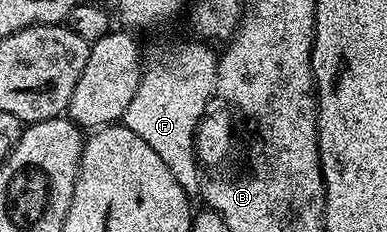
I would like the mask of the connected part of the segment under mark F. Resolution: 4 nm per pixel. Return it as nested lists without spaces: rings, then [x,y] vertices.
[[[198,42],[175,43],[156,53],[155,60],[142,68],[137,93],[133,93],[133,101],[129,101],[121,120],[122,126],[133,129],[165,161],[188,197],[198,196],[201,191],[201,164],[196,159],[194,137],[207,106],[214,100],[218,69],[217,51],[211,48],[214,46]]]

